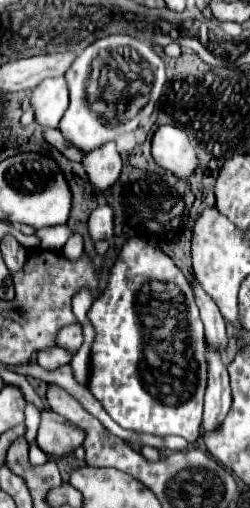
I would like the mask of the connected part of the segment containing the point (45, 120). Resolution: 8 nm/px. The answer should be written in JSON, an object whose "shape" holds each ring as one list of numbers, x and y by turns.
{"shape":[[63,76,43,80,31,96,31,108,35,112,35,122,43,128,57,128,67,106,69,106,67,82]]}

